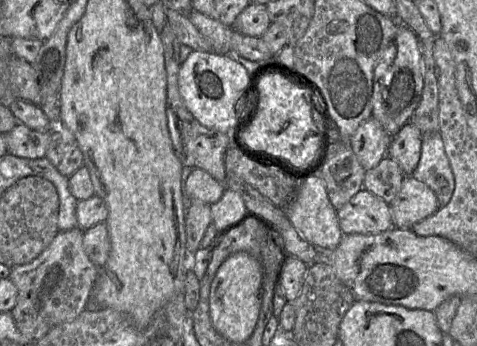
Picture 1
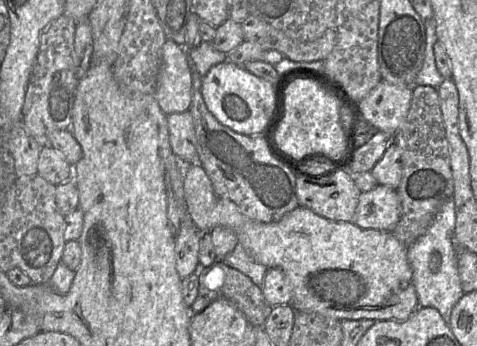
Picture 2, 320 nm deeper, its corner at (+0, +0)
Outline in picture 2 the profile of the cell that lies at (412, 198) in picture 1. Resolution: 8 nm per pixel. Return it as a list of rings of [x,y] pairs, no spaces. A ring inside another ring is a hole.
[[[378,184],[368,192],[361,192],[352,222],[363,229],[391,232],[400,213],[396,189]]]

